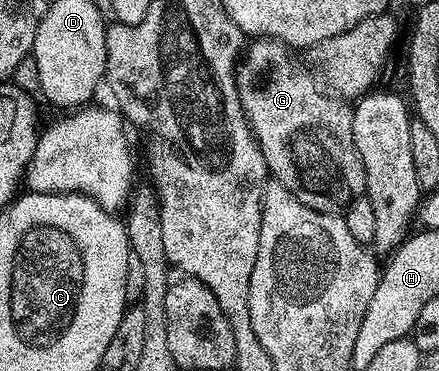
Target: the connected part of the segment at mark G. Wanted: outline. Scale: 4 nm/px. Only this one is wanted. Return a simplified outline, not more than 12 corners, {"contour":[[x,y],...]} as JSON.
{"contour":[[276,38],[238,95],[273,181],[341,215],[366,192],[353,109]]}

